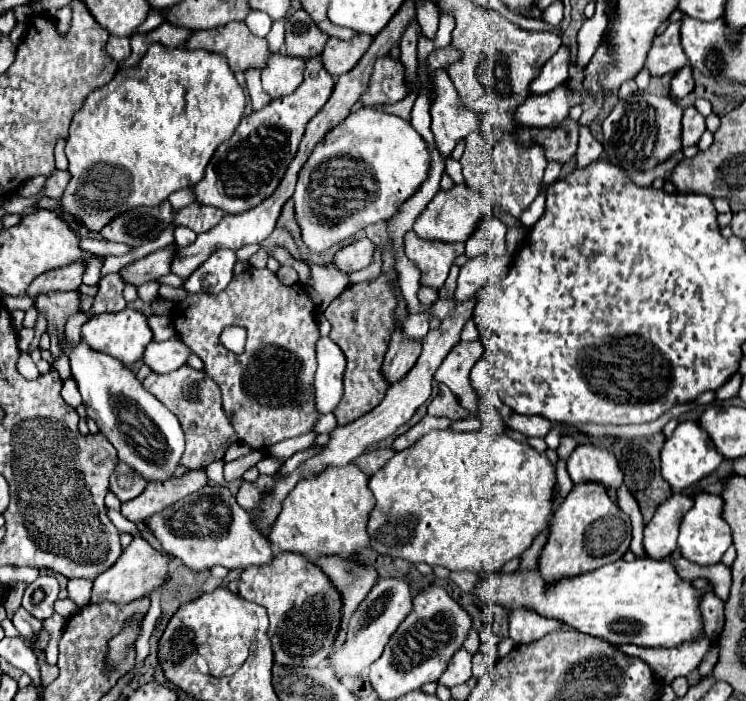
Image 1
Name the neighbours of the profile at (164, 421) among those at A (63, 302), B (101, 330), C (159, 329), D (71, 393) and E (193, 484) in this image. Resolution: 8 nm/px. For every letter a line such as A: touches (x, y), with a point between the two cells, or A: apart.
A: touches (62, 346)
B: touches (104, 353)
C: apart
D: touches (78, 389)
E: touches (160, 481)

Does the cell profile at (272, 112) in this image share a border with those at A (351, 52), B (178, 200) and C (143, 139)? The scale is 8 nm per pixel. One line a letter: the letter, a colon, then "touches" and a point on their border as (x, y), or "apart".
A: touches (325, 68)
B: touches (192, 193)
C: touches (214, 151)

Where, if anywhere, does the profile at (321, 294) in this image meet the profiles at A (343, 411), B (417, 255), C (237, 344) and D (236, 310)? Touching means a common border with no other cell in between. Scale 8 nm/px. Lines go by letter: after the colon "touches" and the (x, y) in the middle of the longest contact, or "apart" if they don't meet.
A: touches (333, 298)
B: apart
C: apart
D: touches (311, 299)

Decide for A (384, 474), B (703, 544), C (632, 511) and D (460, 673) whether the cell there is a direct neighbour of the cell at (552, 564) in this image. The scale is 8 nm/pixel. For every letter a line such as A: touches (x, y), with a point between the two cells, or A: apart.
A: touches (549, 518)
B: apart
C: touches (629, 521)
D: apart

